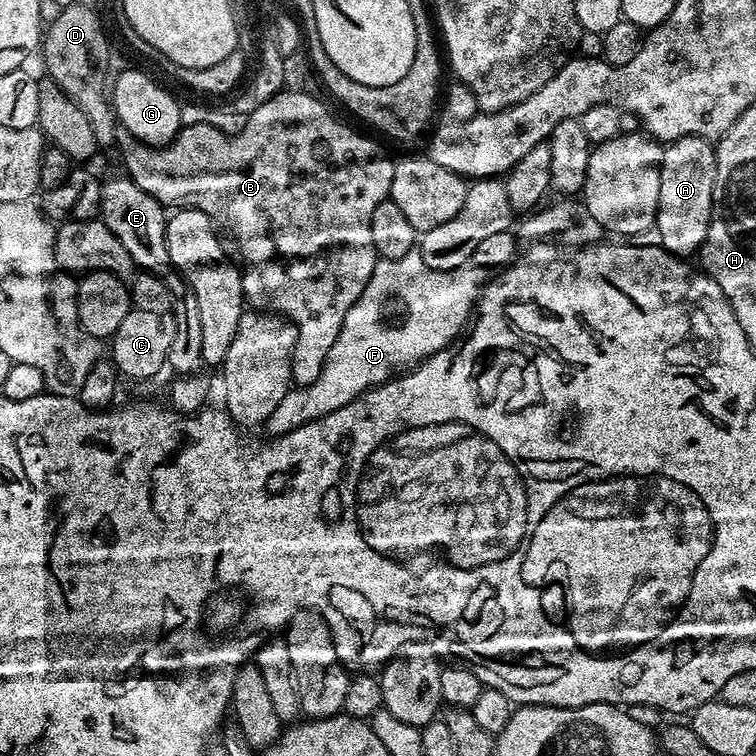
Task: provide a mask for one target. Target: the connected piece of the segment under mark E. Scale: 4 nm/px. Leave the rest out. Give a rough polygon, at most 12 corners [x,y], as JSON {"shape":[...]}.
{"shape":[[126,174],[101,183],[99,219],[137,269],[168,284],[167,367],[202,368],[198,298],[170,262],[165,205]]}

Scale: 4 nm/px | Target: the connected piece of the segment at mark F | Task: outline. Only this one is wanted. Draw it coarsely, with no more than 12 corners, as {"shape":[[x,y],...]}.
{"shape":[[418,250],[377,259],[284,436],[415,368],[465,331],[486,283]]}

